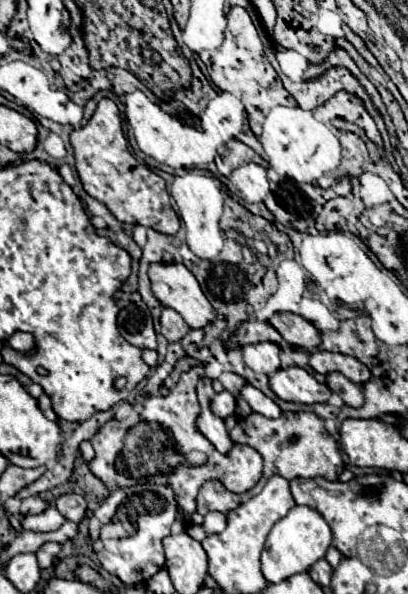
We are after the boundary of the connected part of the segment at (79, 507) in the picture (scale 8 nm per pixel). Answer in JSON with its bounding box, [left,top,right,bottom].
[56,494,86,522]

